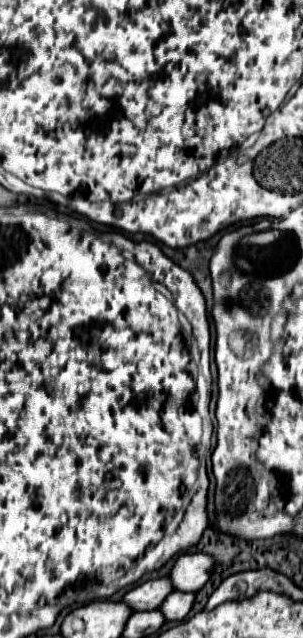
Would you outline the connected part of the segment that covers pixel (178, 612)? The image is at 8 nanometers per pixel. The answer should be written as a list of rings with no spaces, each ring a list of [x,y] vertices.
[[[172,592],[166,596],[166,600],[158,606],[158,610],[164,614],[164,620],[172,622],[172,620],[182,620],[194,602],[196,594],[180,594],[180,592]]]

